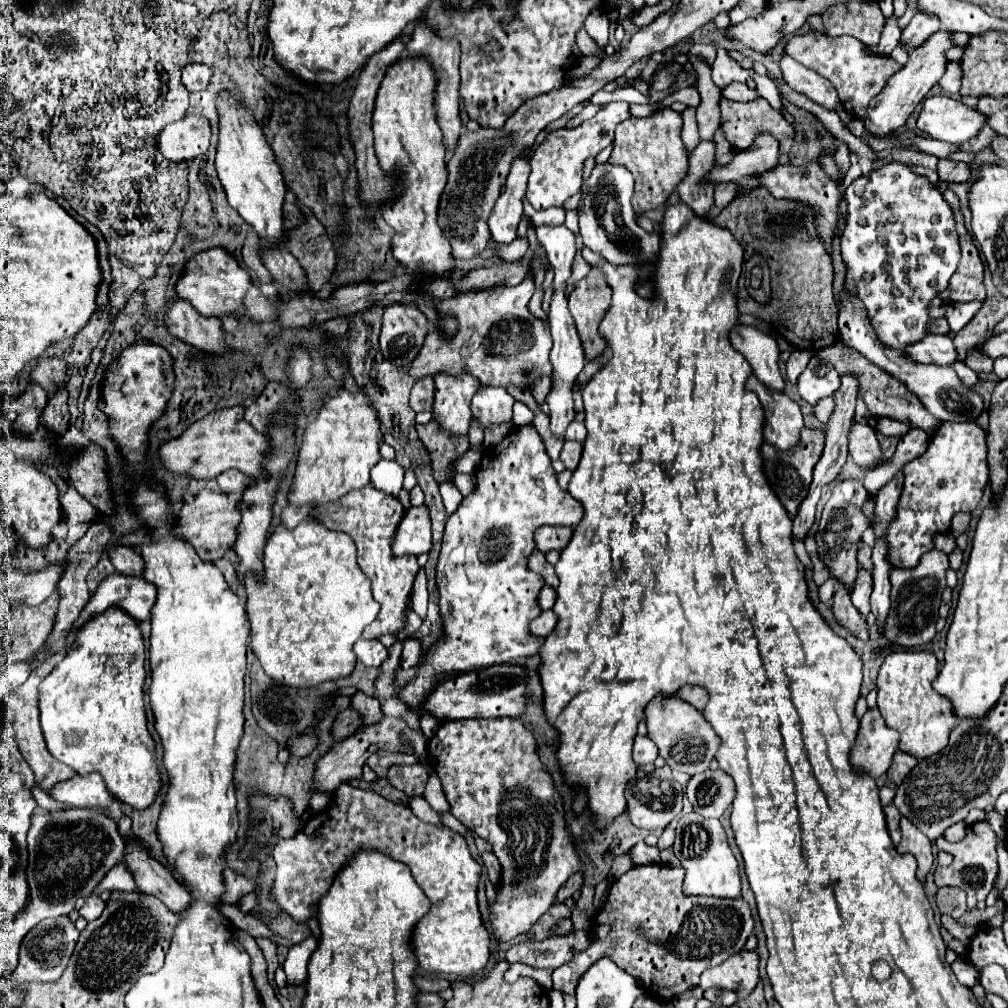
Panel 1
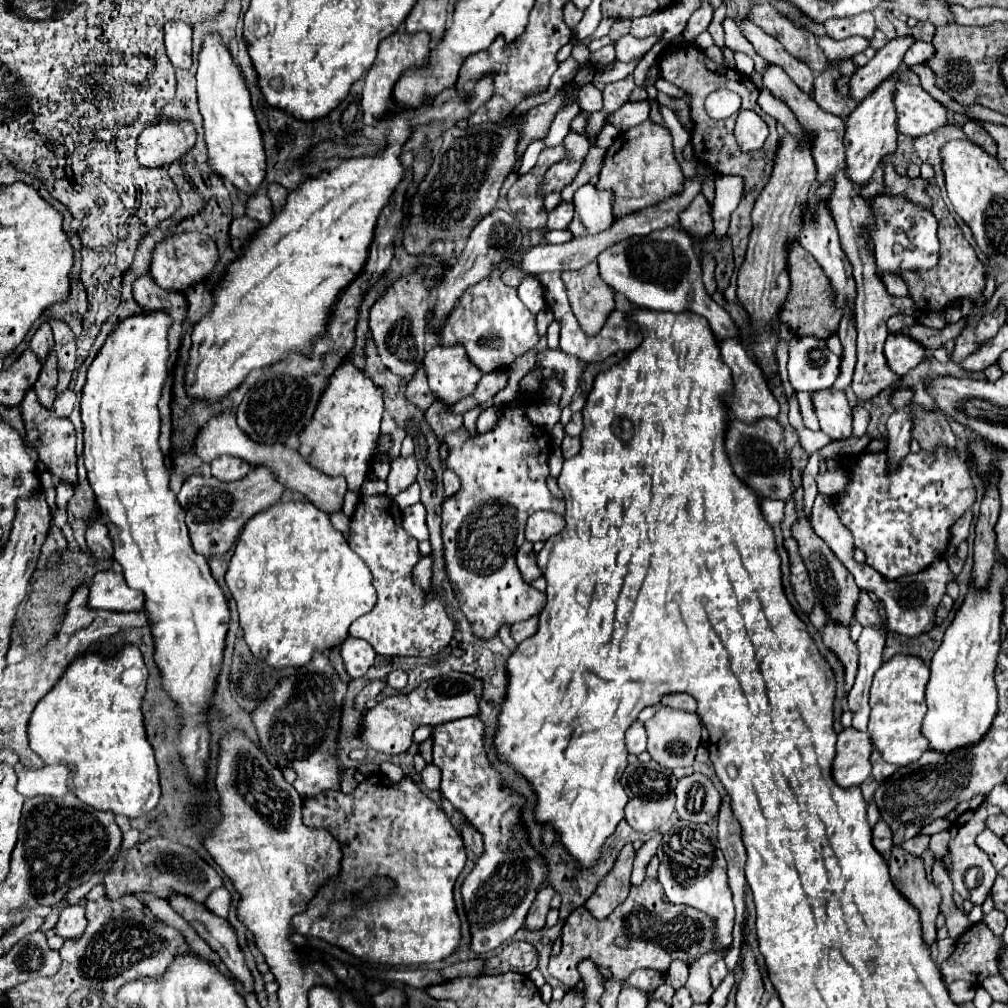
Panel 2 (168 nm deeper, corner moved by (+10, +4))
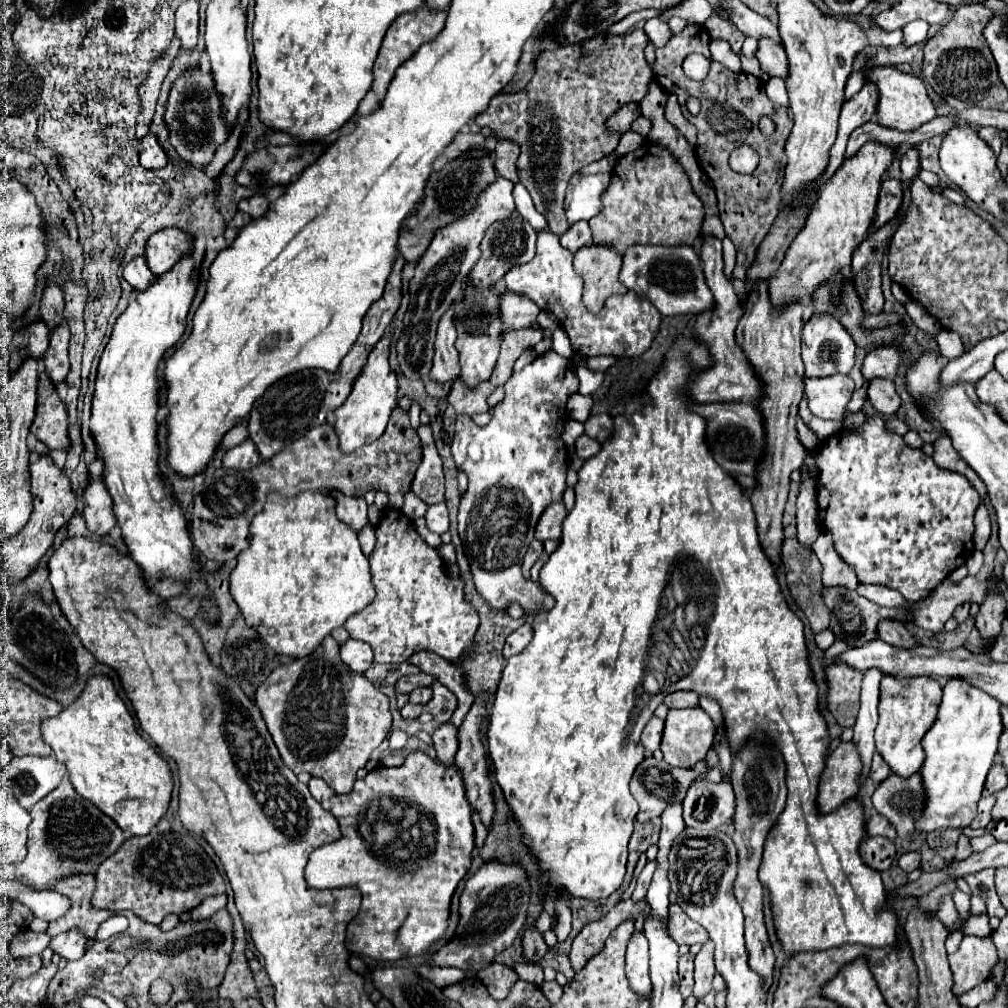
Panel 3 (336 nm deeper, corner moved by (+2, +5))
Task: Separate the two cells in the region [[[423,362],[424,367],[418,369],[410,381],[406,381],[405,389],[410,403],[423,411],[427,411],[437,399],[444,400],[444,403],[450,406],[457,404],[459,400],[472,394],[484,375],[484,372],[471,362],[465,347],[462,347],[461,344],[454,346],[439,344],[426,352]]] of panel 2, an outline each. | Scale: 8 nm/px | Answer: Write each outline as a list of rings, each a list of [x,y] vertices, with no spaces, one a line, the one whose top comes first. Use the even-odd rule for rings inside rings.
[[[439,344],[426,352],[423,362],[425,373],[428,376],[428,384],[434,395],[450,406],[457,404],[462,398],[470,396],[484,375],[484,372],[471,362],[465,347],[462,347],[461,344],[454,346]]]
[[[424,367],[418,369],[410,381],[406,381],[405,391],[410,403],[415,404],[423,411],[427,411],[429,406],[437,400],[437,396],[434,395],[432,388],[428,384],[428,376],[425,373]]]

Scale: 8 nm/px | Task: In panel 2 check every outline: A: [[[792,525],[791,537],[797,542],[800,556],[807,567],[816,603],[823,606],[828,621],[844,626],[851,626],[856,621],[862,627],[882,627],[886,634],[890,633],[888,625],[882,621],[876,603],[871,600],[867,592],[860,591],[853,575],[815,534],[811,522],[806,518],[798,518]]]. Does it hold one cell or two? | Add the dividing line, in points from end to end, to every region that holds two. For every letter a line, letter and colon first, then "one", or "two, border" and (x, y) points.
A: two, border (860, 591), (857, 595), (856, 606), (853, 609), (854, 620)

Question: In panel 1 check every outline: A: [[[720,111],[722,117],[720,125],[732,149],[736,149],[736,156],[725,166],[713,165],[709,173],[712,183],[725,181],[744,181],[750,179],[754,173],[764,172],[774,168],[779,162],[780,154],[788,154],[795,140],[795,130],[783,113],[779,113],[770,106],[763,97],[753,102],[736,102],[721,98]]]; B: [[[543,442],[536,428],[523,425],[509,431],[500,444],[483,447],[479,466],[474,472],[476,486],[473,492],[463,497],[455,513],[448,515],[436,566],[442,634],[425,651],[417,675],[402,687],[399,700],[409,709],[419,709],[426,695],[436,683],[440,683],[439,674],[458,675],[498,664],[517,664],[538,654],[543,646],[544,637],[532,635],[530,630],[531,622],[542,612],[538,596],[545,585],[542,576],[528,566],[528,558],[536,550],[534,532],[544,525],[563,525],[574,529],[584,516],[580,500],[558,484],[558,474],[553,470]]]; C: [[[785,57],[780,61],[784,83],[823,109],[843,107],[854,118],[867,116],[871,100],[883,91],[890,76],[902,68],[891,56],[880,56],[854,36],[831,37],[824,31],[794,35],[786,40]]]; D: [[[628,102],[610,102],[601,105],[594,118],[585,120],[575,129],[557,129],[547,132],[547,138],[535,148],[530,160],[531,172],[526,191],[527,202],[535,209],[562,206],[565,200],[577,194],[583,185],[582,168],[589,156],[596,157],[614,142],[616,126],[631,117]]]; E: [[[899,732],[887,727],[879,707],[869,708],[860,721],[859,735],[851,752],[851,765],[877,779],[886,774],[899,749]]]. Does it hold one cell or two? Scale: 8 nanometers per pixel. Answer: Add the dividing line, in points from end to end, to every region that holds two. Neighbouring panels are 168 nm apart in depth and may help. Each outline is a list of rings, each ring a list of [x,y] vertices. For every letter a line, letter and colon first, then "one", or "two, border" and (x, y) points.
A: two, border (737, 151), (749, 145), (760, 132), (767, 131), (777, 141), (780, 153)
B: one
C: two, border (786, 55), (822, 75), (833, 86), (839, 103), (842, 106)
D: one
E: one

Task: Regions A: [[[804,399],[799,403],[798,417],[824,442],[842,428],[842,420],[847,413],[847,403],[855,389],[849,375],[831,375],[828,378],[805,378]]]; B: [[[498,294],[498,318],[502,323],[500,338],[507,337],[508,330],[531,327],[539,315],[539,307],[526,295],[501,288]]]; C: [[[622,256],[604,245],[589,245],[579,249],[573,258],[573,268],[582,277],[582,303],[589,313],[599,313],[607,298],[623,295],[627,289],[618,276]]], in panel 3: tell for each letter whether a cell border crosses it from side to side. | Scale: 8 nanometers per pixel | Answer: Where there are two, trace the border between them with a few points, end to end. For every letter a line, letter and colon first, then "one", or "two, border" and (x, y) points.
A: two, border (804, 396), (807, 399), (808, 408), (818, 417), (841, 421)
B: one
C: one

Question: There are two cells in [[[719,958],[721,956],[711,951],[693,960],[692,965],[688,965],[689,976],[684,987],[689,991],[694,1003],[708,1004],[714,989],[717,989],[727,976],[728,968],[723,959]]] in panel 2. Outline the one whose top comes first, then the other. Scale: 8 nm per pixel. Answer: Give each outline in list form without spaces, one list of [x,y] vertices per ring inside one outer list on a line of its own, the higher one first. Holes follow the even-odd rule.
[[[711,951],[693,960],[692,965],[688,965],[689,976],[684,987],[689,991],[694,1003],[708,1004],[710,1002],[714,993],[713,985],[710,981],[710,968],[719,958],[721,956],[717,956],[714,951]]]
[[[723,959],[717,960],[710,968],[710,981],[713,985],[713,989],[717,989],[719,984],[723,982],[723,979],[727,976],[728,968],[725,966]]]

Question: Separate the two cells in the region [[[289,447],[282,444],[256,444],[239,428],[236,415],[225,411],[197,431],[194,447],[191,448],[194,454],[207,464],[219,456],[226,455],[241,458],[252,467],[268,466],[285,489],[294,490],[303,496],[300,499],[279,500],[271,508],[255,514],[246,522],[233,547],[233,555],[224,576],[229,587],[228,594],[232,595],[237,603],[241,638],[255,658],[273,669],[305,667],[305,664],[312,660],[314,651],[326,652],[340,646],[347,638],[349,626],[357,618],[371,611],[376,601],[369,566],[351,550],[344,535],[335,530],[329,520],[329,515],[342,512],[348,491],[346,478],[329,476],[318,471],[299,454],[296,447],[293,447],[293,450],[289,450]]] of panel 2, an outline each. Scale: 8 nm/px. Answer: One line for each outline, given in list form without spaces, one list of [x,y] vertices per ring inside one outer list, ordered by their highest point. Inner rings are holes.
[[[225,411],[222,415],[212,418],[206,426],[197,431],[194,447],[191,449],[200,460],[207,464],[210,464],[219,456],[226,455],[241,458],[252,467],[268,466],[269,469],[272,469],[273,475],[277,477],[277,481],[285,486],[285,489],[299,492],[325,514],[331,515],[342,512],[344,498],[348,491],[346,478],[343,476],[329,476],[318,471],[299,454],[296,447],[293,447],[293,450],[289,450],[289,447],[289,445],[282,444],[256,444],[239,428],[236,415]]]
[[[303,498],[292,500],[279,500],[271,508],[264,512],[257,513],[246,522],[245,527],[240,532],[236,545],[234,545],[233,555],[228,563],[227,573],[224,579],[229,587],[228,594],[232,595],[237,603],[237,612],[241,628],[241,638],[244,639],[250,652],[255,658],[267,663],[273,669],[284,669],[284,667],[305,667],[305,664],[312,660],[314,651],[328,651],[347,638],[348,628],[357,618],[367,614],[375,606],[376,591],[373,584],[373,576],[369,566],[365,561],[351,550],[344,535],[333,528],[329,515],[315,507],[309,500]]]

